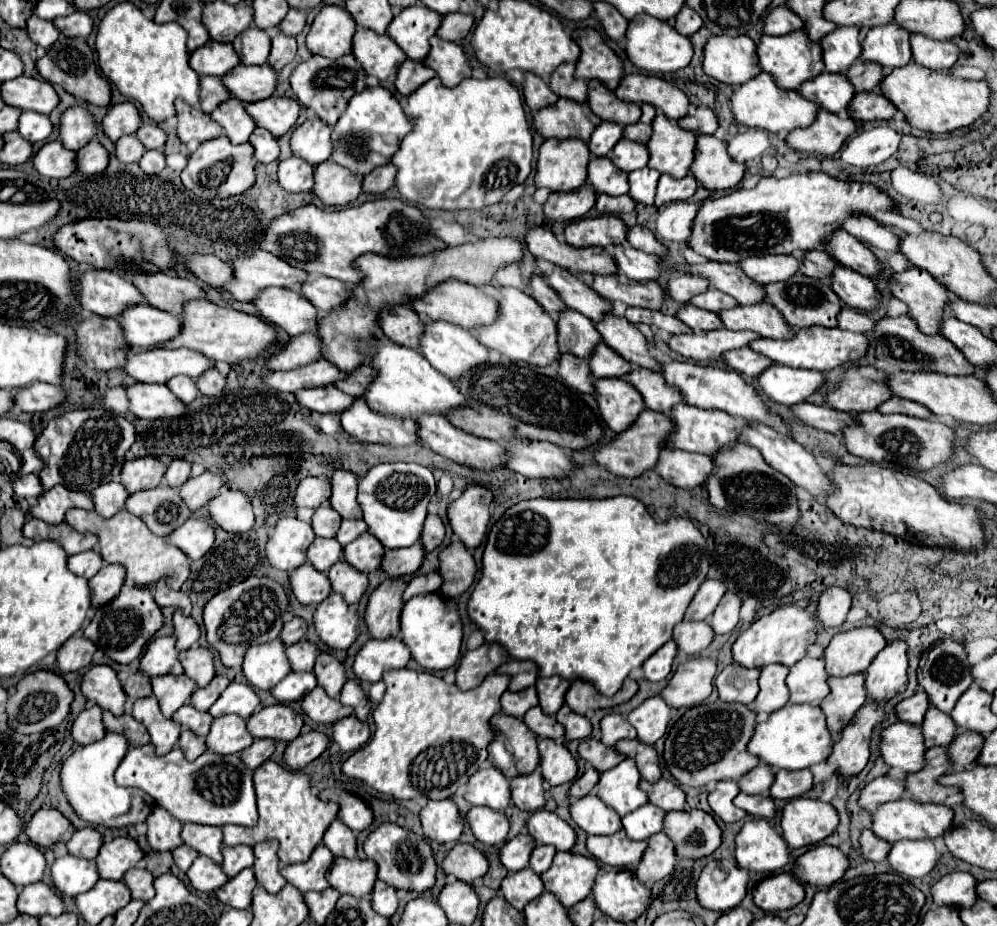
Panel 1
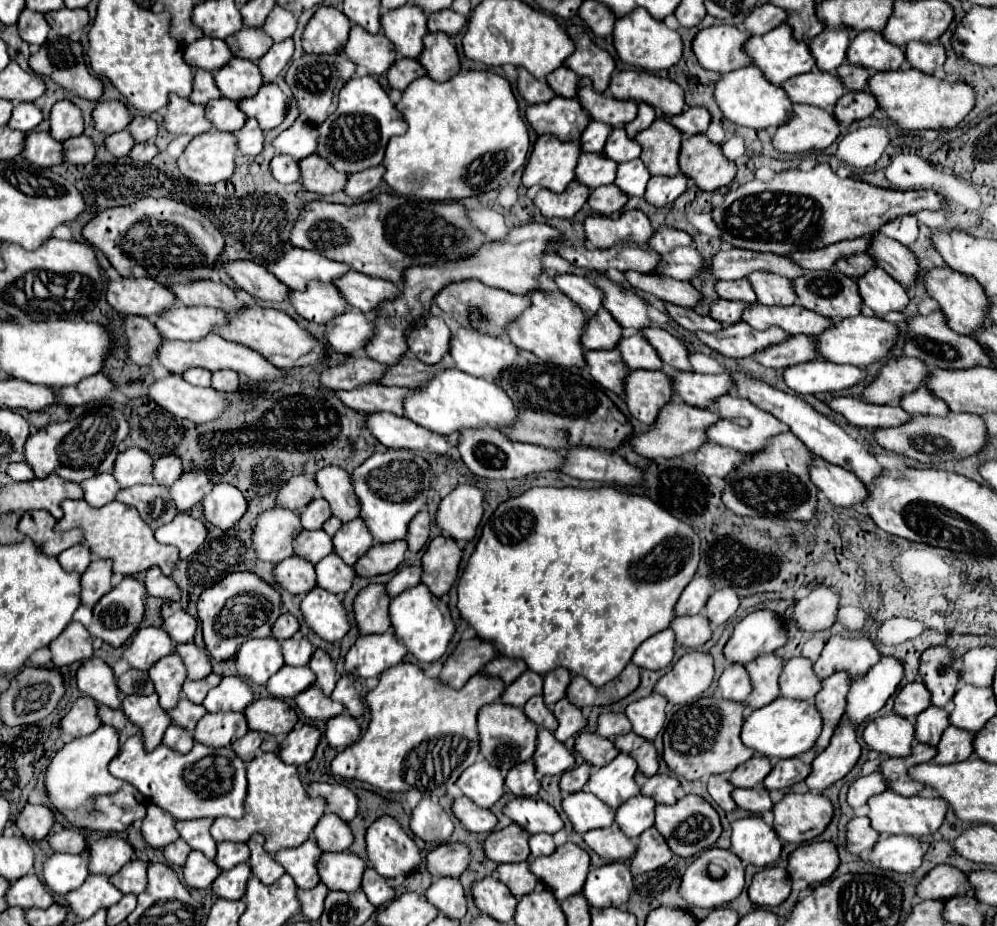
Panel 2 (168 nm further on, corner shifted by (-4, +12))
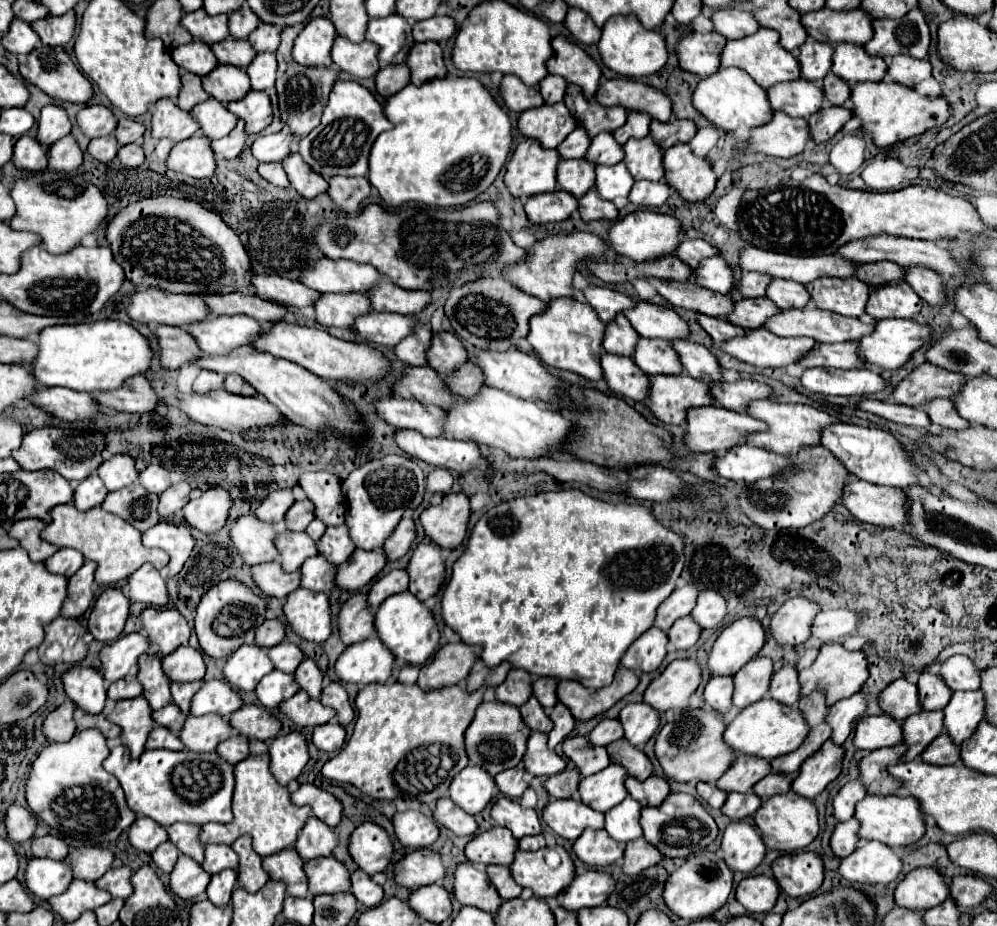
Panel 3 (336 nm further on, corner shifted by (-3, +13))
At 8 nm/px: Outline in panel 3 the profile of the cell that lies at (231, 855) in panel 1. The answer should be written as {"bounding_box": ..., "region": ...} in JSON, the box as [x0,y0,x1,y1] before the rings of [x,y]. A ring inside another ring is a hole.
{"bounding_box":[202,845,236,875],"region":[[[206,845],[202,869],[210,875],[224,869],[236,869],[236,853],[228,845]]]}

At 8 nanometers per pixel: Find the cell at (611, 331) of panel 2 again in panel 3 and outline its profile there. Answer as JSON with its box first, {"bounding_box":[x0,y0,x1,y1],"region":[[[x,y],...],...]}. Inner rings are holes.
{"bounding_box":[604,315,640,357],"region":[[[618,315],[616,321],[612,321],[612,325],[606,325],[604,349],[614,355],[632,357],[638,339],[640,335],[636,335],[636,329],[630,325],[630,321],[624,315]]]}

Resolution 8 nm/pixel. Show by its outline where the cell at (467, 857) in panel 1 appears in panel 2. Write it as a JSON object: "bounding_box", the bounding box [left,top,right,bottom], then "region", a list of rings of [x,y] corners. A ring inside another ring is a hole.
{"bounding_box":[427,842,471,878],"region":[[[447,842],[439,844],[433,852],[427,854],[427,870],[435,876],[451,876],[459,878],[471,862],[471,848],[463,842]]]}

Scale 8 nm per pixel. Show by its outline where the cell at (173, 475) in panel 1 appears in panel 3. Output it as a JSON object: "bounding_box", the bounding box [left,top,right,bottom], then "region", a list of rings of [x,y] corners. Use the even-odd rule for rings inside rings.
{"bounding_box":[138,465,170,495],"region":[[[148,465],[144,471],[140,471],[138,481],[146,491],[158,495],[170,485],[170,471],[164,465]]]}

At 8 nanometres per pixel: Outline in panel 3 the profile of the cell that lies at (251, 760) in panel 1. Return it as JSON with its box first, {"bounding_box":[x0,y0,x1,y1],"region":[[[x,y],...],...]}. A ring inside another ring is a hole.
{"bounding_box":[216,735,250,765],"region":[[[232,735],[228,737],[226,741],[222,741],[218,747],[216,747],[216,753],[228,761],[230,765],[236,765],[238,761],[246,759],[250,755],[248,751],[248,739],[244,739],[242,735]]]}

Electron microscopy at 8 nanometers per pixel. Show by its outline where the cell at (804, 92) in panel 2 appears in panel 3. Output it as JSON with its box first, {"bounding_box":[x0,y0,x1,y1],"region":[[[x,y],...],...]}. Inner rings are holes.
{"bounding_box":[766,79,824,119],"region":[[[804,79],[778,83],[770,87],[766,95],[772,111],[782,111],[790,117],[804,117],[804,119],[814,115],[824,101],[824,95],[820,95],[820,87]]]}

